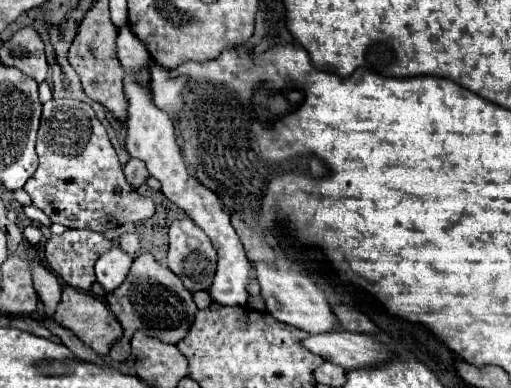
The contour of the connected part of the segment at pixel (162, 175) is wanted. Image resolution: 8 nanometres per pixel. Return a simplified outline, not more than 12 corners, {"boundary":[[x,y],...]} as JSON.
{"boundary":[[118,30],[126,150],[218,252],[208,290],[246,306],[252,264],[218,196],[190,176],[170,116],[136,72],[152,58]]}

